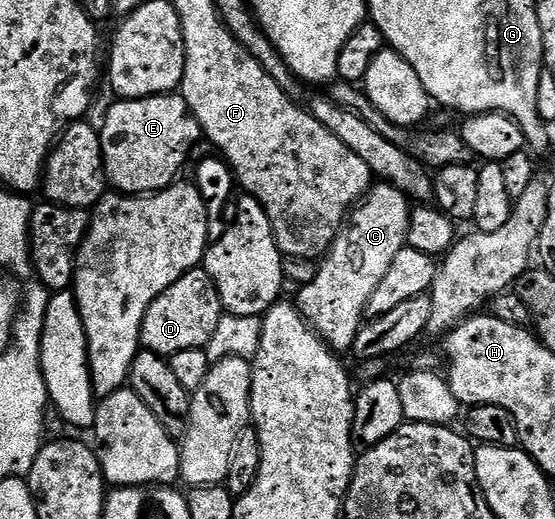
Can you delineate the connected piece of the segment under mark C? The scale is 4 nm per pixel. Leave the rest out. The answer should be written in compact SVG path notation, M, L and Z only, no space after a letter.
M387 184L373 185L359 205L348 215L347 225L332 241L332 249L319 263L320 271L313 276L312 283L301 288L298 299L301 314L307 318L308 325L323 338L324 343L333 350L345 352L344 350L351 351L355 347L360 327L366 322L370 296L374 296L378 284L382 284L382 276L390 272L390 264L394 264L394 256L398 256L398 252L402 252L408 246L411 215L410 199L402 191Z

